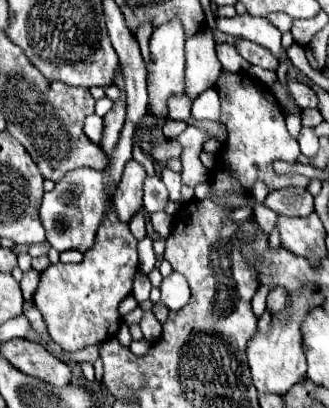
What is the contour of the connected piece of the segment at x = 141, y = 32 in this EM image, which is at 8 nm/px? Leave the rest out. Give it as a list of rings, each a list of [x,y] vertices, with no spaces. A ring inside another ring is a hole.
[[[146,20],[146,22],[142,22],[142,24],[138,24],[138,28],[134,30],[136,40],[138,40],[138,44],[140,44],[142,57],[146,64],[150,61],[150,51],[148,46],[152,32],[154,32],[154,24],[152,24],[152,22],[148,22],[148,20]]]

